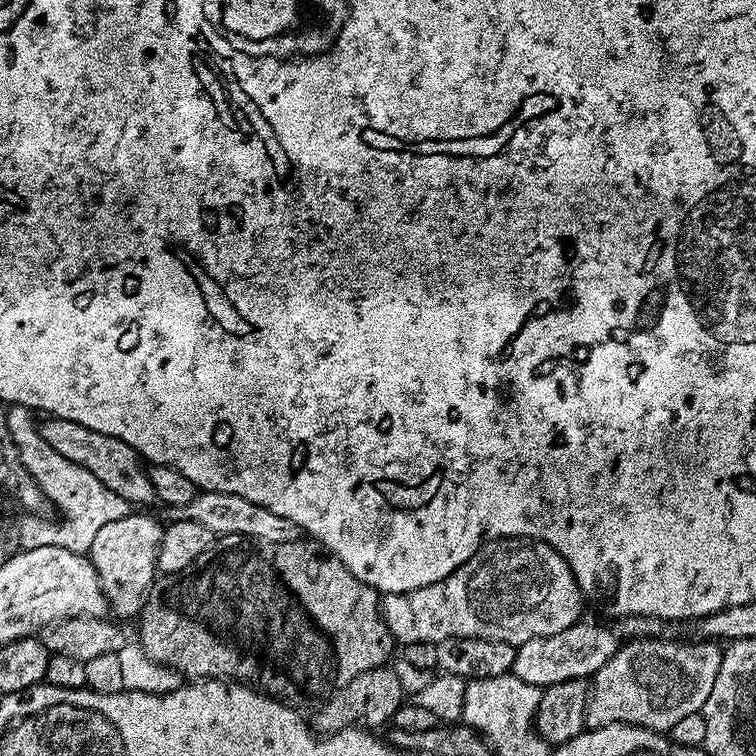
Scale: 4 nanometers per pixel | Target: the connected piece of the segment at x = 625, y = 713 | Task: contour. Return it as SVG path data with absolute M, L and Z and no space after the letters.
M630 640L591 677L587 723L592 728L633 724L651 732L667 733L682 718L700 712L714 690L722 648L716 642Z

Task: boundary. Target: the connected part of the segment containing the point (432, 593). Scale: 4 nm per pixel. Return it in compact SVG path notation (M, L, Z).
M501 538L485 542L458 570L430 586L409 592L389 592L381 599L380 613L393 641L405 644L434 644L446 638L484 638L517 646L530 638L550 638L570 626L581 623L580 611L585 597L576 584L574 574L558 553L547 544L523 538Z

